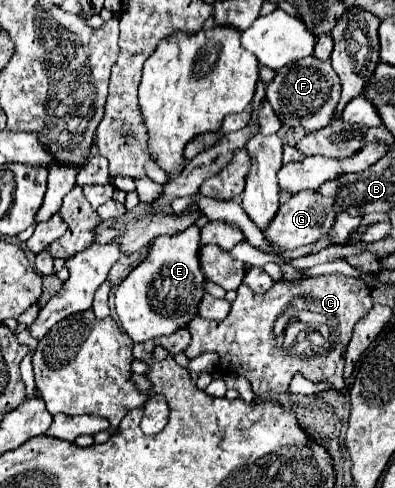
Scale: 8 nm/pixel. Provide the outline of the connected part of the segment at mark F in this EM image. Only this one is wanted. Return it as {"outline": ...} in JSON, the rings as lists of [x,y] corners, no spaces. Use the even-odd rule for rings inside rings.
{"outline":[[[308,56],[300,62],[286,64],[284,68],[276,70],[276,78],[266,88],[266,98],[284,126],[298,130],[302,128],[304,132],[316,132],[332,120],[332,112],[336,108],[336,102],[340,100],[340,84],[330,60],[324,62]]]}

